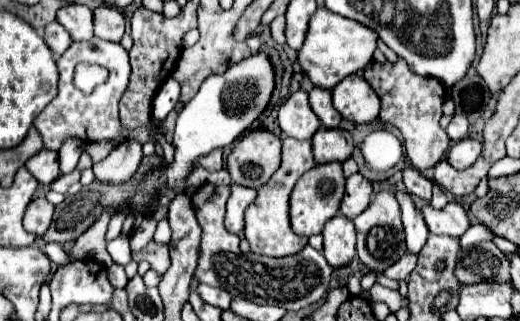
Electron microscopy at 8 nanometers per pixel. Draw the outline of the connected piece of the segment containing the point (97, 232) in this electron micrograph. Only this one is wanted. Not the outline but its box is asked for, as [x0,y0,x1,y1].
[69,213,113,267]

